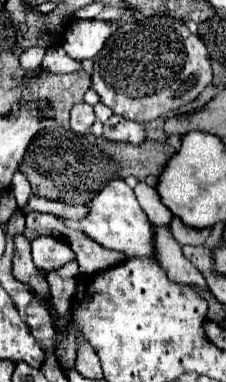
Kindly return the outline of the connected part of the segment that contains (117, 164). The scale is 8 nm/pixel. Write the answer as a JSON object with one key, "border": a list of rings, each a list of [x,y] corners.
{"border":[[[53,128],[35,136],[35,142],[31,142],[27,148],[23,166],[19,166],[19,172],[31,182],[35,196],[77,206],[89,204],[95,194],[99,194],[99,190],[103,190],[103,186],[115,178],[135,176],[145,180],[147,176],[159,176],[173,156],[173,146],[153,140],[143,142],[143,146],[133,146],[129,142],[111,142],[93,134],[75,134],[73,130]]]}

